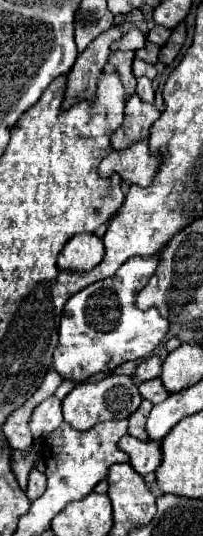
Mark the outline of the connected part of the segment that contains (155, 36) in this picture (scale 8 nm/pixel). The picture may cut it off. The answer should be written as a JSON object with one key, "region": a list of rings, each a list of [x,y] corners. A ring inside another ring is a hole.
{"region":[[[159,24],[147,32],[147,40],[149,40],[149,42],[155,42],[155,44],[159,44],[159,46],[163,46],[169,36],[171,36],[171,30],[165,28],[165,26],[159,26]]]}

